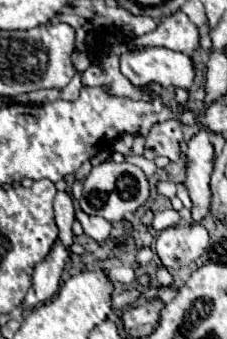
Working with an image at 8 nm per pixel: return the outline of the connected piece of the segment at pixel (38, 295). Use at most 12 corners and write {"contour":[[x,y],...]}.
{"contour":[[57,239],[35,265],[23,309],[57,293],[69,249]]}

